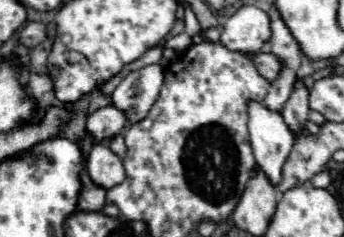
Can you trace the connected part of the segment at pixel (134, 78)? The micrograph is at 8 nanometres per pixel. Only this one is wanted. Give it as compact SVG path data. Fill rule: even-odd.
M148 65L140 71L132 71L122 81L122 89L130 89L132 97L112 97L112 105L124 113L128 125L142 121L148 115L162 89L162 79L162 67Z

